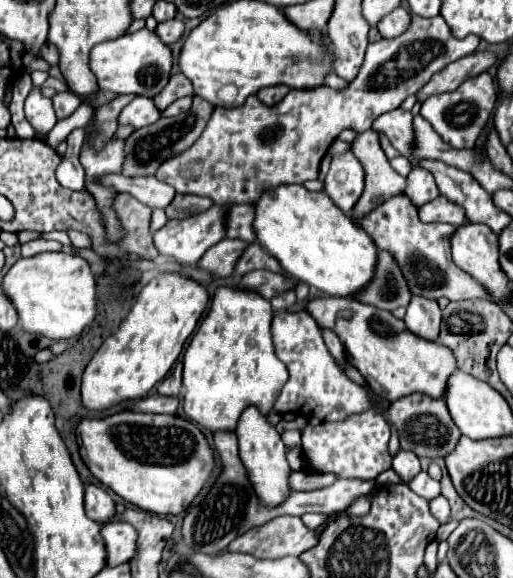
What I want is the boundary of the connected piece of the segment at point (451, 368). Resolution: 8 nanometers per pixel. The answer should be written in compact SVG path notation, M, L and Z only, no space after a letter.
M325 296L311 300L307 312L317 320L319 328L331 328L339 334L349 362L363 374L369 388L387 402L395 402L413 392L441 398L445 394L445 382L457 372L457 358L451 348L423 340L387 310L361 304L353 298Z

